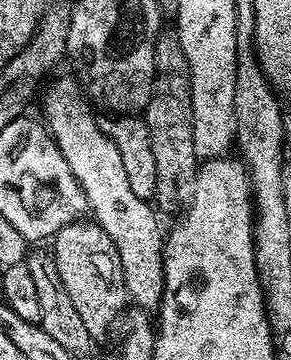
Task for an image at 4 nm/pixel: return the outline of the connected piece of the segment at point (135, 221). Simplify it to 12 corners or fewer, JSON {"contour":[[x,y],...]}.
{"contour":[[73,74],[41,122],[112,239],[129,302],[157,308],[164,231]]}

